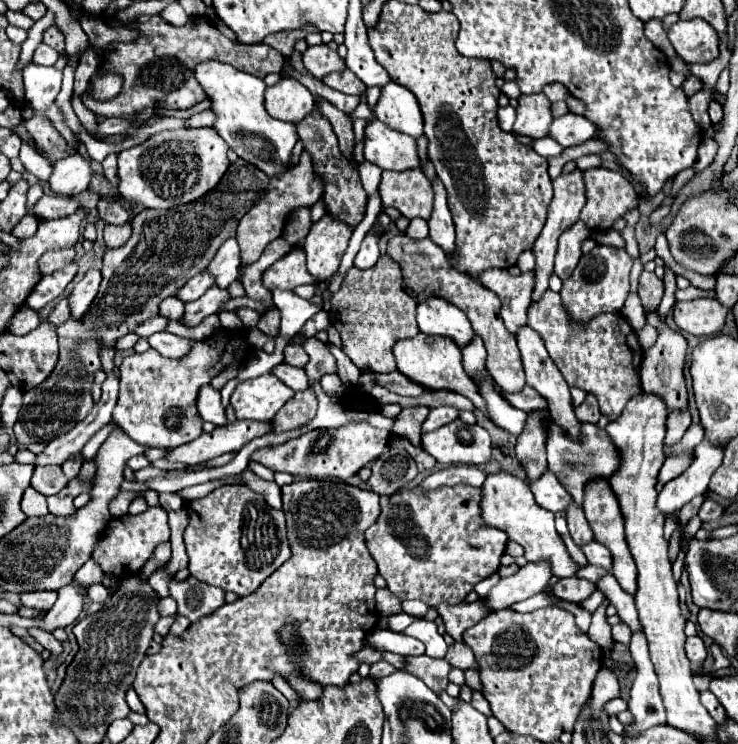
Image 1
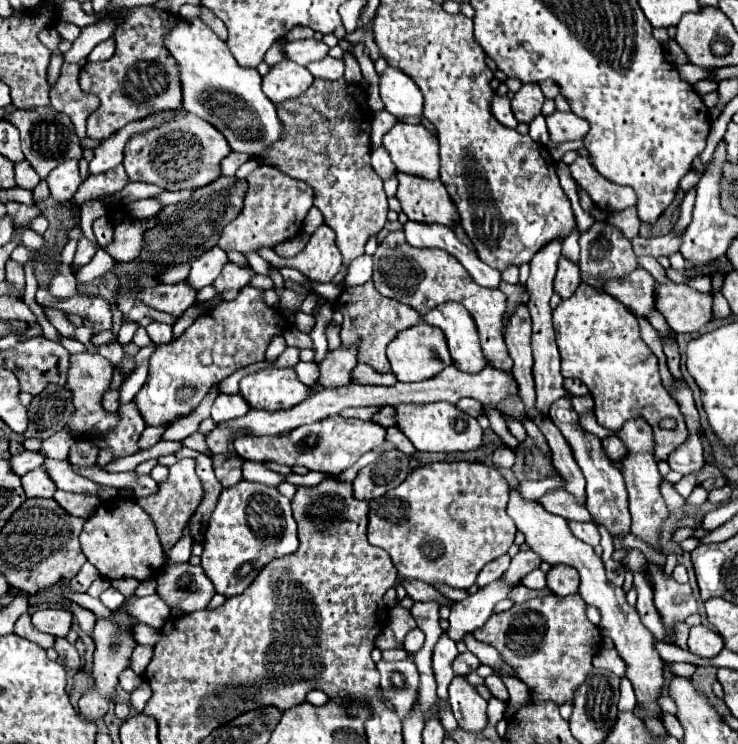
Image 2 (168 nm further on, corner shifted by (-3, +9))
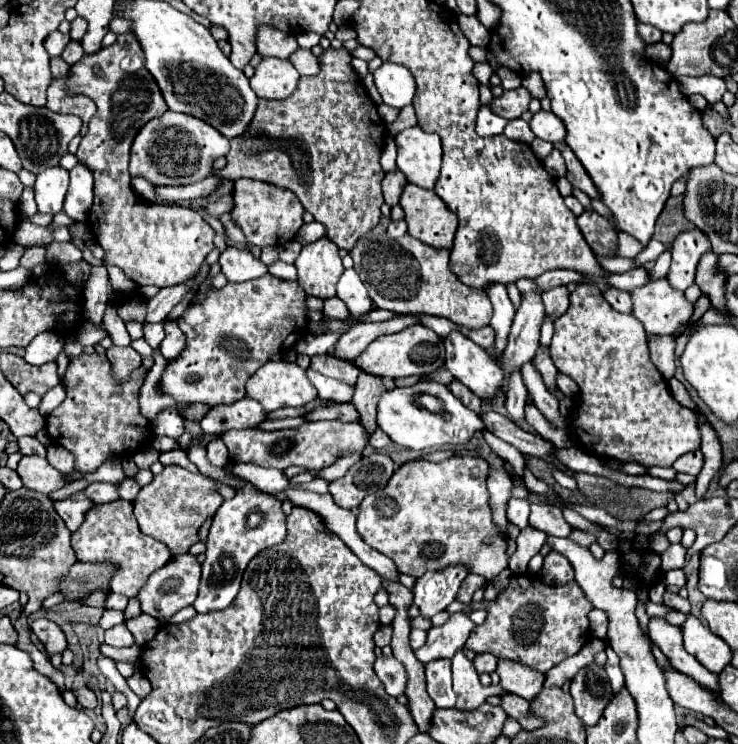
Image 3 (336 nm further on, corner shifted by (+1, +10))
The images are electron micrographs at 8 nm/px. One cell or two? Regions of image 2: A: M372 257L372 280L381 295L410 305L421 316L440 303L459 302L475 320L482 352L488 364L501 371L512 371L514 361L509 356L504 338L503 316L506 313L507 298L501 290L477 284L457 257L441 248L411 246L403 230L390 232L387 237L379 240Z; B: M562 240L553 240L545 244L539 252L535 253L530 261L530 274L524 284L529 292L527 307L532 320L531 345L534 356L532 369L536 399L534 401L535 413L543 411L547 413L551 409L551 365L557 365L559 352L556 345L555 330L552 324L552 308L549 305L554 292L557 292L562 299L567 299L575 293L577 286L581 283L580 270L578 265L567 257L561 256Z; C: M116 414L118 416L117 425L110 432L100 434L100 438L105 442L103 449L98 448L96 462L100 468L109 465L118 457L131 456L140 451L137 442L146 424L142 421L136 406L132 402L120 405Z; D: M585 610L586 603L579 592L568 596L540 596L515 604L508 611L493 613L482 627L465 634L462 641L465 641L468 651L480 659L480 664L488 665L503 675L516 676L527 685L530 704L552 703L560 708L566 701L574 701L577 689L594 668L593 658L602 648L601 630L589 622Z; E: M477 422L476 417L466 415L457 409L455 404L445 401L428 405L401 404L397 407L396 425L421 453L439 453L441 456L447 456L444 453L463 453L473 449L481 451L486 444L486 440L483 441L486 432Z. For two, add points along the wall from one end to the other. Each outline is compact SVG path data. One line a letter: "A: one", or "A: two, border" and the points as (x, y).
A: one
B: two, border (562, 256), (557, 261), (553, 279), (554, 291)
C: one
D: two, border (473, 632), (472, 634), (478, 640), (489, 644), (498, 653), (515, 675)
E: one

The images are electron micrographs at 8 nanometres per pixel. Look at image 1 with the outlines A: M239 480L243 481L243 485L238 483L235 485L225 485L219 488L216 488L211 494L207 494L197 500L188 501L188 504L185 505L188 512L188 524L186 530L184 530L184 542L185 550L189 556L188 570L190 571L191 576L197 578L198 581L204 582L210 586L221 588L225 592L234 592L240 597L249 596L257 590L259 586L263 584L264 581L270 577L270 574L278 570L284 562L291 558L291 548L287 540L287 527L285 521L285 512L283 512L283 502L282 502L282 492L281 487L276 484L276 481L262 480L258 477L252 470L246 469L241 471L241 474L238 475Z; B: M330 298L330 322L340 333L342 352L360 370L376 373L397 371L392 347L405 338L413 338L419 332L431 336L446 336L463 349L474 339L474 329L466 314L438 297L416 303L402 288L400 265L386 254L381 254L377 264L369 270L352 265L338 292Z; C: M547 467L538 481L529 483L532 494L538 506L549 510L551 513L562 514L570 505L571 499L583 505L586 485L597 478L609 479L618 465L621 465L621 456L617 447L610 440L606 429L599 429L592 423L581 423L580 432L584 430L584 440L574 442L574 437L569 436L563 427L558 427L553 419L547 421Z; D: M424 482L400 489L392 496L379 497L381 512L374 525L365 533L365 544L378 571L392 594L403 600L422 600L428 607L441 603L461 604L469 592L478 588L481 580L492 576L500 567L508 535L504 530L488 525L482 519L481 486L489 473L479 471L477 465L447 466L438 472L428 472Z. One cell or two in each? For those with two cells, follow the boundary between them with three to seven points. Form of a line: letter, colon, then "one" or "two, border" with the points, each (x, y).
A: two, border (243, 485), (258, 493), (272, 507), (282, 509)
B: two, border (419, 303), (416, 306), (415, 317), (420, 331)
C: two, border (548, 467), (560, 483), (571, 498)
D: two, border (418, 483), (423, 489), (456, 484), (480, 487)

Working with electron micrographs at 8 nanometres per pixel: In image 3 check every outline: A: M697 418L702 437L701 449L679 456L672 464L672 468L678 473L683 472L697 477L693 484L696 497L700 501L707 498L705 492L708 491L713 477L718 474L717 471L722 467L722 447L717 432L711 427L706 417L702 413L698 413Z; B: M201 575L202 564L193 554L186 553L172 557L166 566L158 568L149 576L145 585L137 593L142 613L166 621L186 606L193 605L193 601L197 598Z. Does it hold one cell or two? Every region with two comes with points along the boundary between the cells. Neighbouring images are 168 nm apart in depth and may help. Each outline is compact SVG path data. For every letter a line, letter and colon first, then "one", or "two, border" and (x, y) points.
A: two, border (700, 449), (703, 456), (703, 464), (697, 477)
B: one

